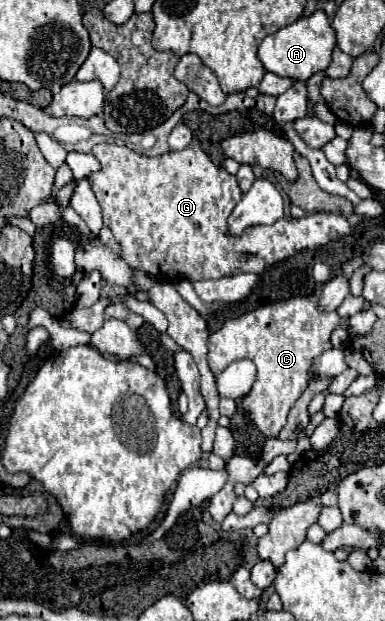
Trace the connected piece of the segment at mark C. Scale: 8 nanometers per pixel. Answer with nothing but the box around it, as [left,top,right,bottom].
[208,295,340,437]

